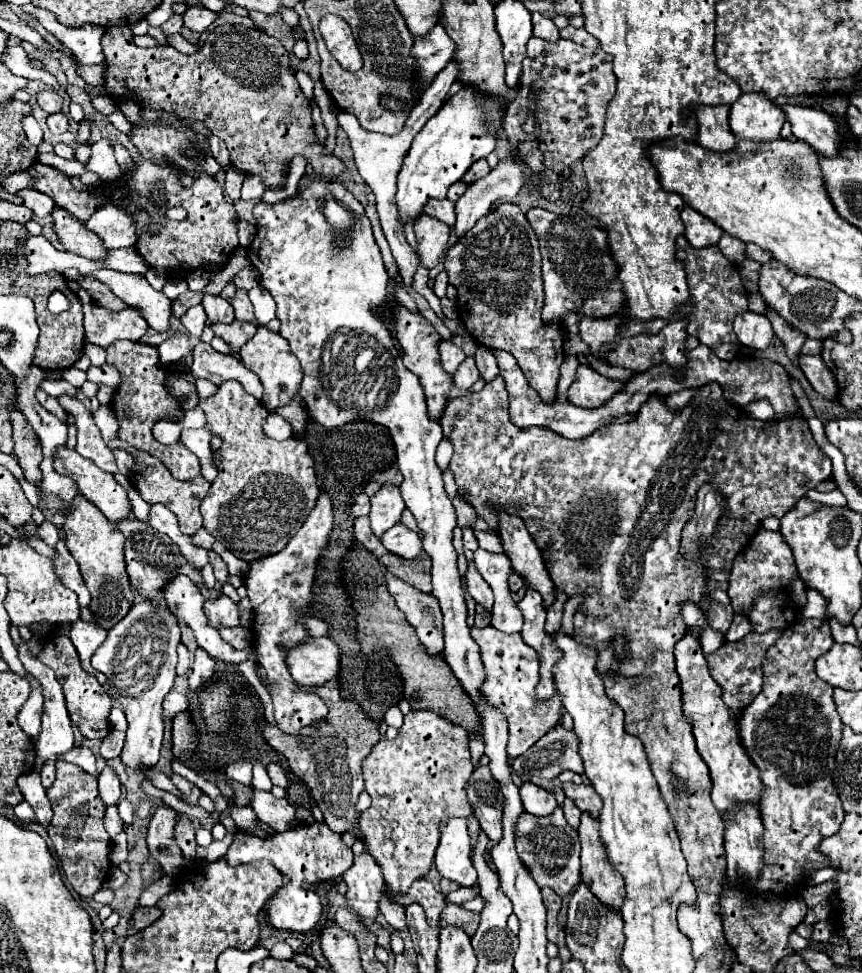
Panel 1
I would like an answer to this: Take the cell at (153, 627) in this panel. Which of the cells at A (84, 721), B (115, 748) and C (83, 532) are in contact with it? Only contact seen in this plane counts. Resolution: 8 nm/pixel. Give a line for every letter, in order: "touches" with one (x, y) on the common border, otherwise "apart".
A: touches (111, 697)
B: touches (123, 744)
C: touches (124, 615)

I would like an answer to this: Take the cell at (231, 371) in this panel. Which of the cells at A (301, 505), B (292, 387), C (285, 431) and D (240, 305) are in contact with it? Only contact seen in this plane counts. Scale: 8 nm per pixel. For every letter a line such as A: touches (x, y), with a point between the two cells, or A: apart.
A: touches (243, 388)
B: touches (252, 372)
C: apart
D: apart

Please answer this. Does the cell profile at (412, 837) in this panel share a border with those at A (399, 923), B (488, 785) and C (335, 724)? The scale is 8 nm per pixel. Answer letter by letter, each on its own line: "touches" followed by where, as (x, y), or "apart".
A: touches (389, 899)
B: touches (467, 793)
C: touches (362, 765)

